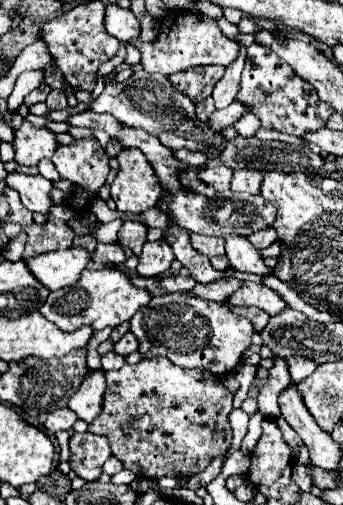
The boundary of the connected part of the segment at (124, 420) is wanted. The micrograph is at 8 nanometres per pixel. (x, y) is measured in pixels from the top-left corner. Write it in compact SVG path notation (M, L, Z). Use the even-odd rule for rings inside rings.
M166 358L140 360L130 366L124 364L120 370L106 372L106 394L102 414L88 426L92 434L108 438L112 454L124 464L126 470L140 478L190 478L200 474L214 458L224 456L232 444L232 428L228 414L232 410L232 394L222 384L222 378L204 374L172 364Z

